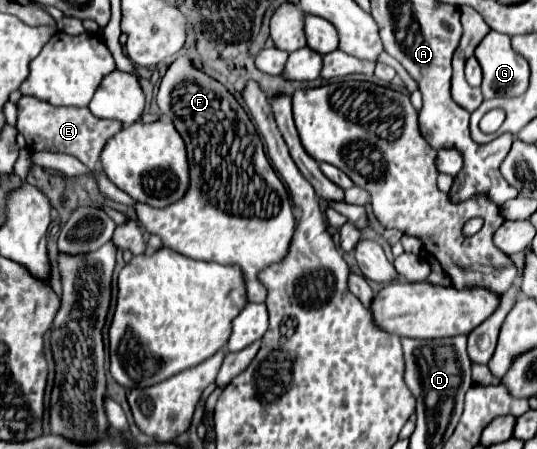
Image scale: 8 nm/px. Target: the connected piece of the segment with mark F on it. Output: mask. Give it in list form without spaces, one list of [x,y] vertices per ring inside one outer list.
[[[178,57],[168,67],[158,89],[158,107],[164,117],[172,119],[176,131],[182,135],[186,143],[190,163],[190,189],[186,197],[164,209],[152,209],[144,203],[138,203],[136,213],[140,223],[148,233],[158,235],[164,247],[178,251],[190,259],[238,265],[244,271],[248,301],[264,303],[266,287],[262,285],[262,281],[258,281],[258,273],[266,269],[266,265],[274,265],[282,261],[282,257],[286,257],[290,241],[294,237],[296,219],[292,213],[290,195],[284,183],[274,173],[264,153],[260,135],[256,133],[246,111],[232,97],[232,93],[228,93],[228,89],[222,87],[216,79],[194,69],[188,57]]]

